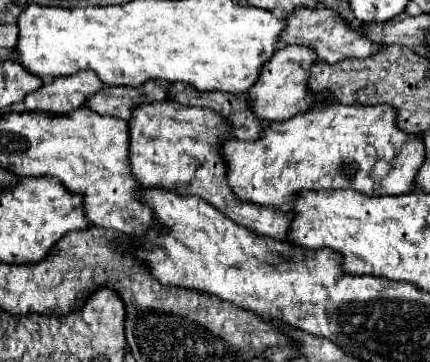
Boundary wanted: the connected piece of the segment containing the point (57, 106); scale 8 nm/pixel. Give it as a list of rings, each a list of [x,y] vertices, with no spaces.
[[[83,70],[67,78],[55,78],[49,84],[43,84],[39,90],[29,92],[23,100],[25,110],[39,110],[51,114],[67,114],[85,104],[85,98],[103,88],[103,82]]]

